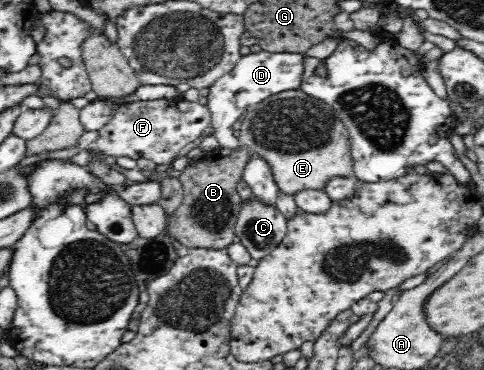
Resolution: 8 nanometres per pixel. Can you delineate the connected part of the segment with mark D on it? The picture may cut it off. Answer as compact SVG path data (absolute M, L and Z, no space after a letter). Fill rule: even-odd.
M262 50L256 54L241 56L238 63L228 74L224 74L209 86L207 96L209 111L211 112L211 124L215 128L215 137L221 148L228 150L241 150L242 144L234 137L230 128L234 122L238 122L246 112L246 106L254 106L269 96L287 90L296 90L300 86L302 69L304 68L304 53L290 52L266 52Z

